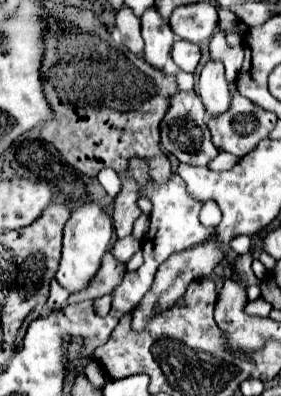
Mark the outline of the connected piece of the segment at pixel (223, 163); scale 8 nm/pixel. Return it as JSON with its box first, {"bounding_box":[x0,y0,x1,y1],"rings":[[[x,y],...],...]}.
{"bounding_box":[208,152,238,172],"rings":[[[220,152],[214,160],[208,162],[208,168],[210,168],[210,170],[216,170],[216,172],[224,172],[224,170],[232,170],[236,162],[238,162],[236,156],[230,156],[230,154]]]}

